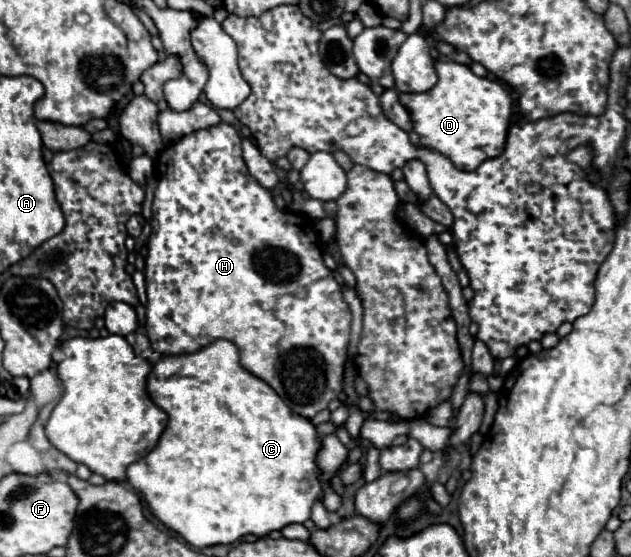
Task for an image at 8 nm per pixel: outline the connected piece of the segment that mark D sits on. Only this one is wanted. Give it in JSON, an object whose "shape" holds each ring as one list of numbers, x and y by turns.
{"shape":[[452,60,436,62,436,72,438,84,432,90,422,94,400,94,400,102,406,106,422,146,438,150,450,158,456,168,472,172,484,160,504,152,512,98,502,84,476,76,464,64]]}

